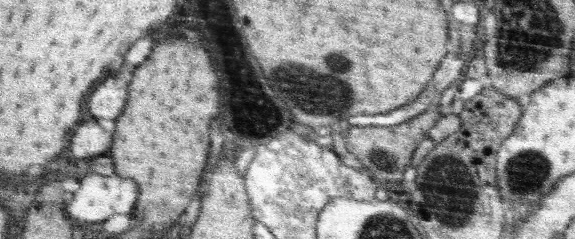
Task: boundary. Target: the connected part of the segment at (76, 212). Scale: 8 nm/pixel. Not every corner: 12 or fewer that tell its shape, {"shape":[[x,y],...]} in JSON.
{"shape":[[81,177],[66,203],[72,222],[103,223],[136,208],[131,178]]}

